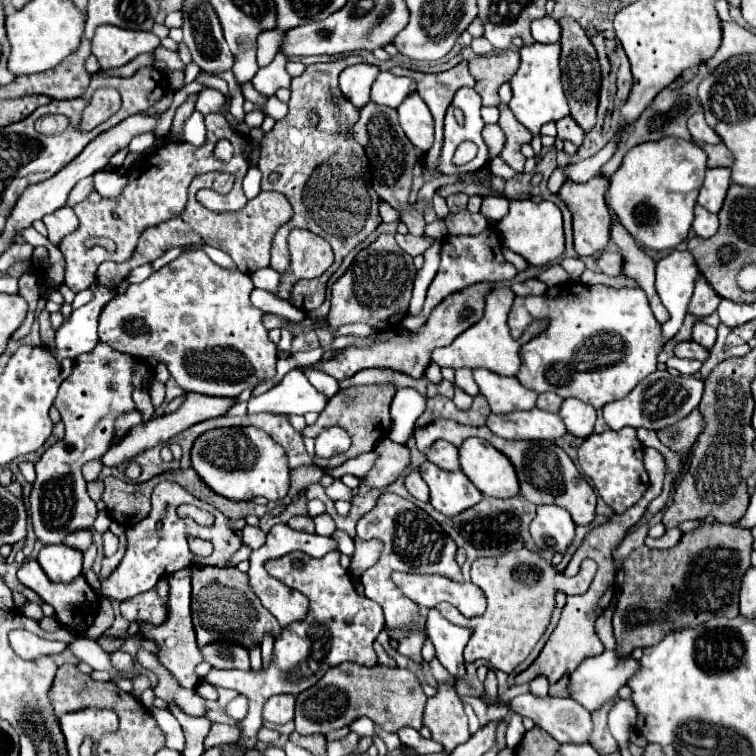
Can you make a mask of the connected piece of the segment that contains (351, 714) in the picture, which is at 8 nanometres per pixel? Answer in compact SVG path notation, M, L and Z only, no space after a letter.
M348 662L330 668L312 688L298 694L294 722L298 734L326 734L332 728L350 726L360 716L368 716L374 724L388 732L398 732L402 726L420 730L424 704L426 694L422 692L422 684L410 670L388 668L380 664L366 668Z

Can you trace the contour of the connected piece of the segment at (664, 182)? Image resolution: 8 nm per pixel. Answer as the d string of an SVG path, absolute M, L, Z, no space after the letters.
M678 138L646 142L626 152L622 166L610 180L606 202L638 244L654 250L676 248L688 238L704 172L706 152L694 142Z

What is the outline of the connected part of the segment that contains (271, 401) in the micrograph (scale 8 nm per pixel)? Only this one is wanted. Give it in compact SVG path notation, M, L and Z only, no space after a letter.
M290 370L280 384L262 396L250 398L248 412L278 412L278 414L306 414L324 412L328 396L318 392L302 370Z

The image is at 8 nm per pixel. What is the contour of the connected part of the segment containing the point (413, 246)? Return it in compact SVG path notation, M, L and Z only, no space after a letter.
M396 234L396 242L410 256L420 256L420 254L424 254L426 248L432 246L432 238L418 238L418 236L412 236L412 234L406 234L406 236Z

